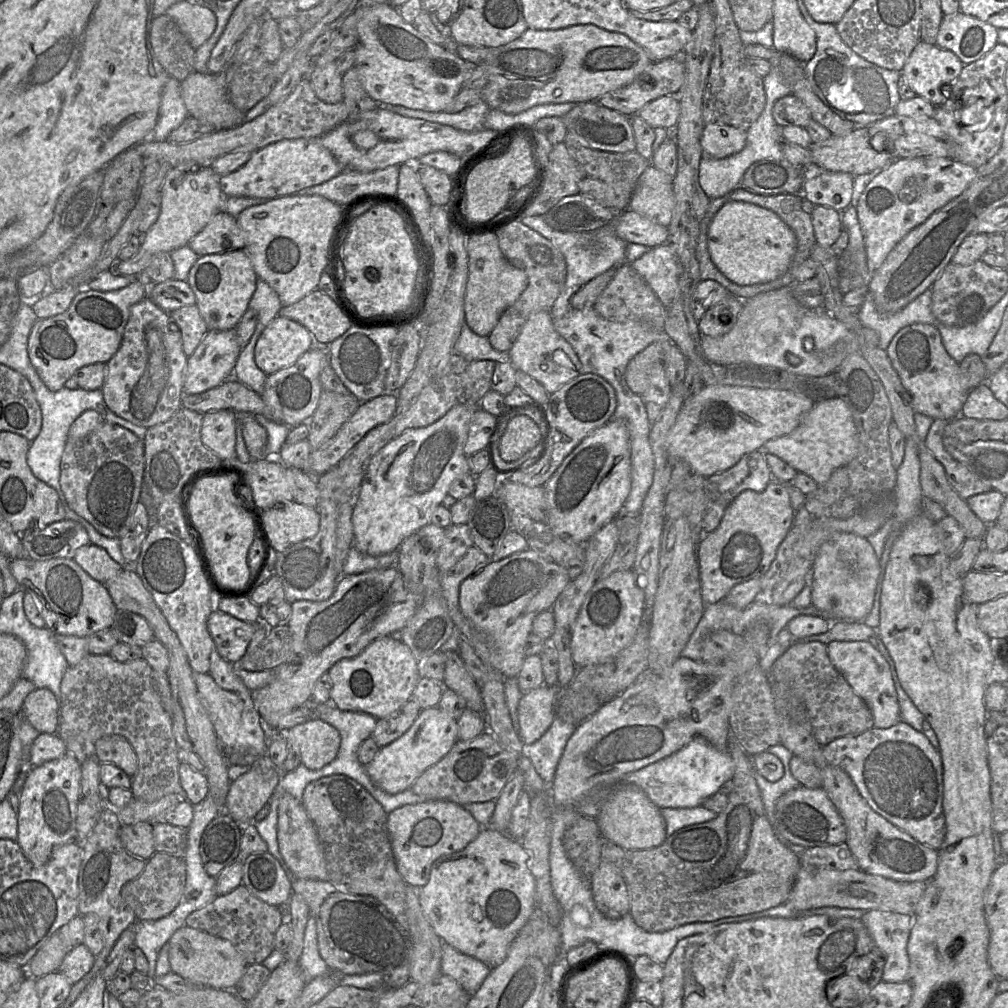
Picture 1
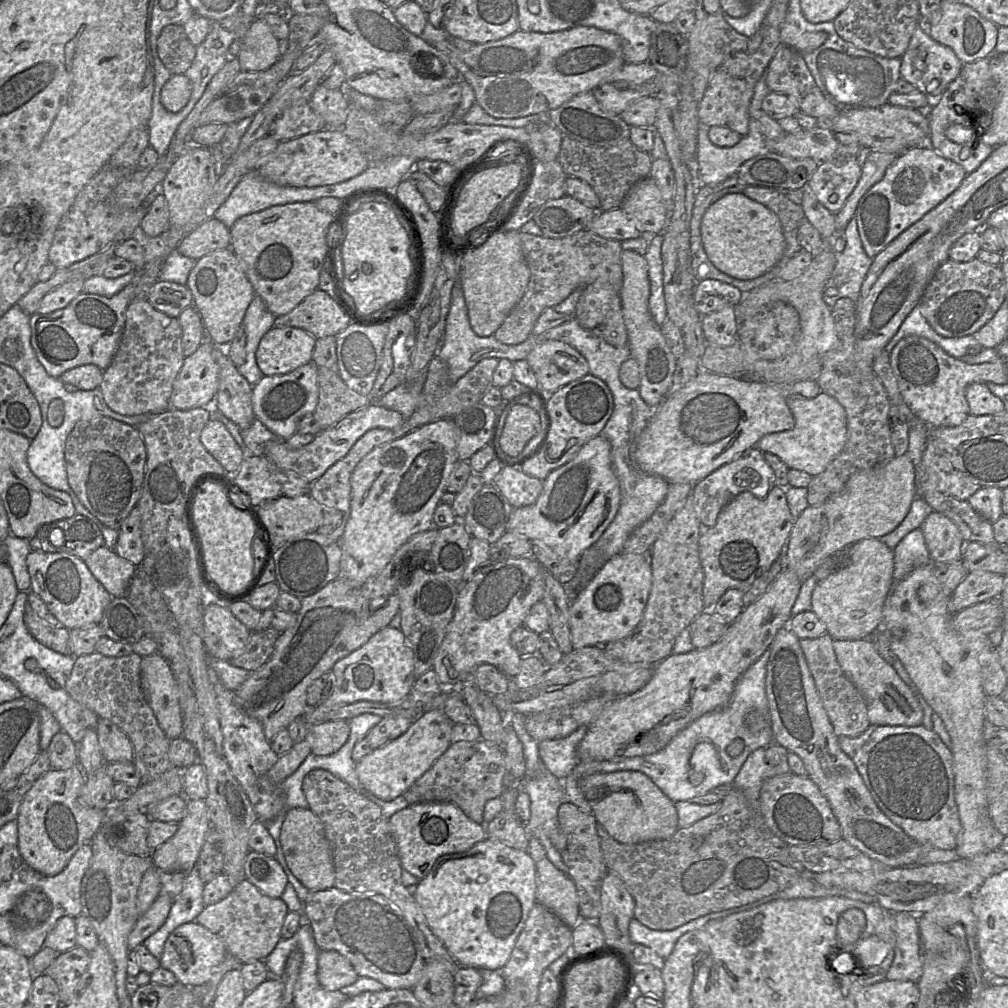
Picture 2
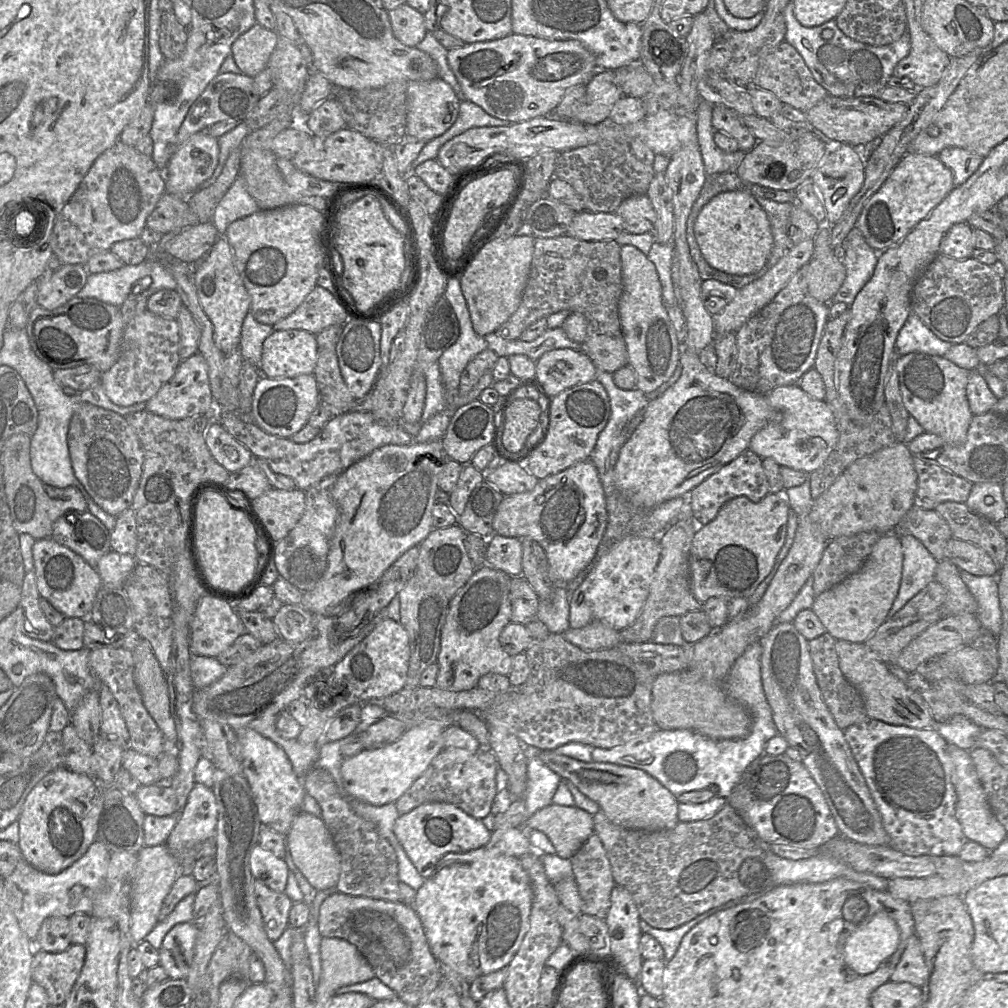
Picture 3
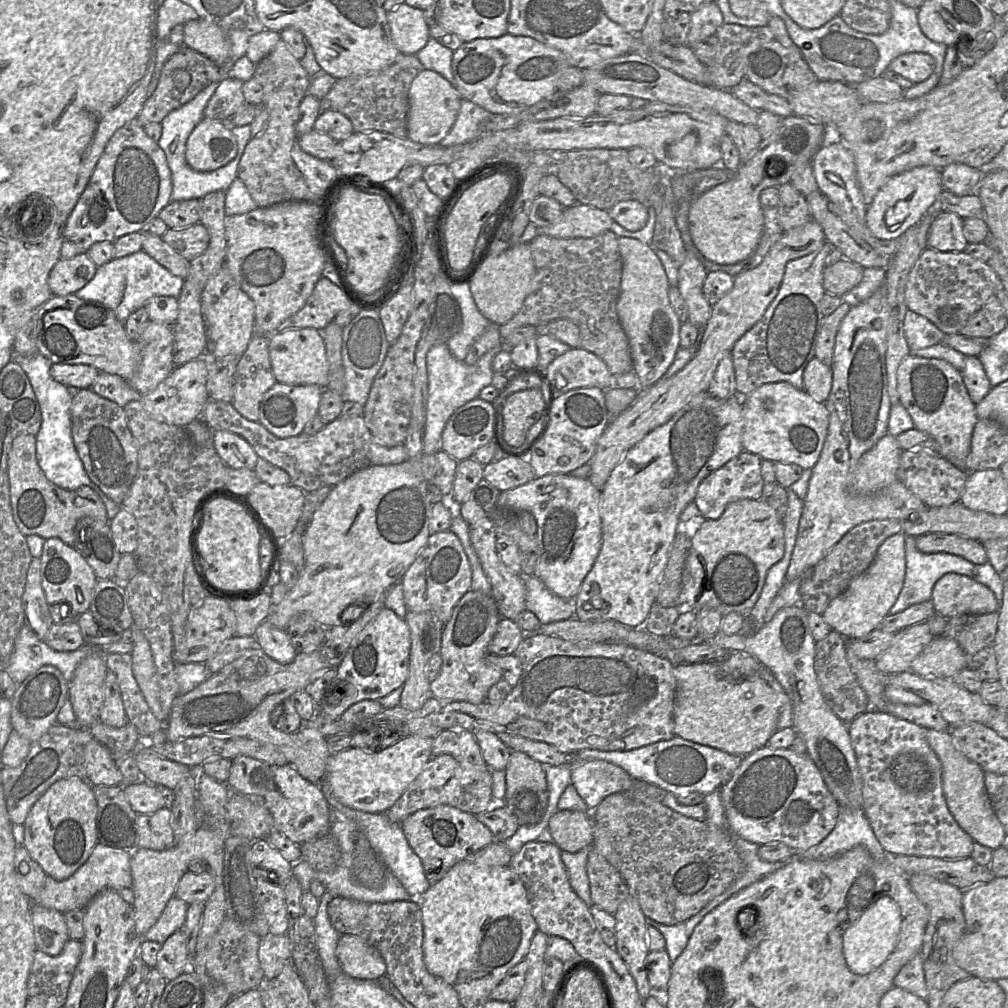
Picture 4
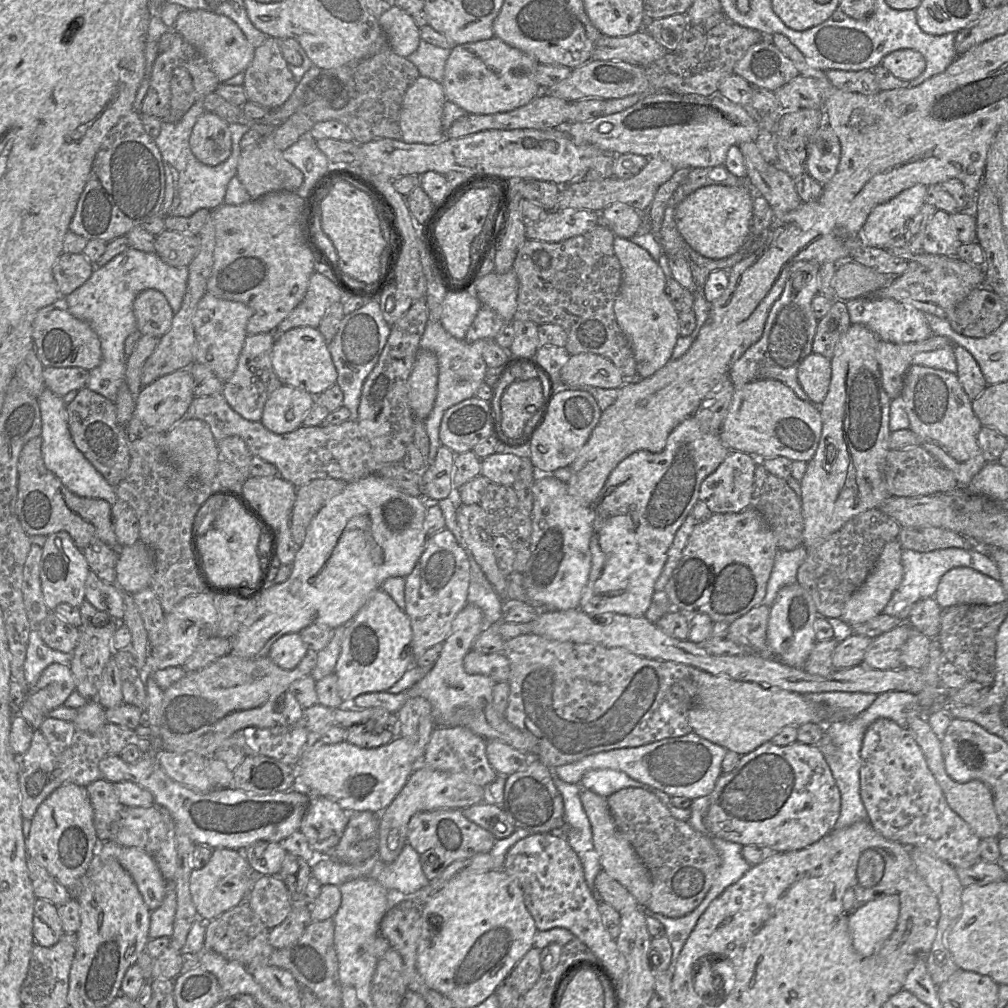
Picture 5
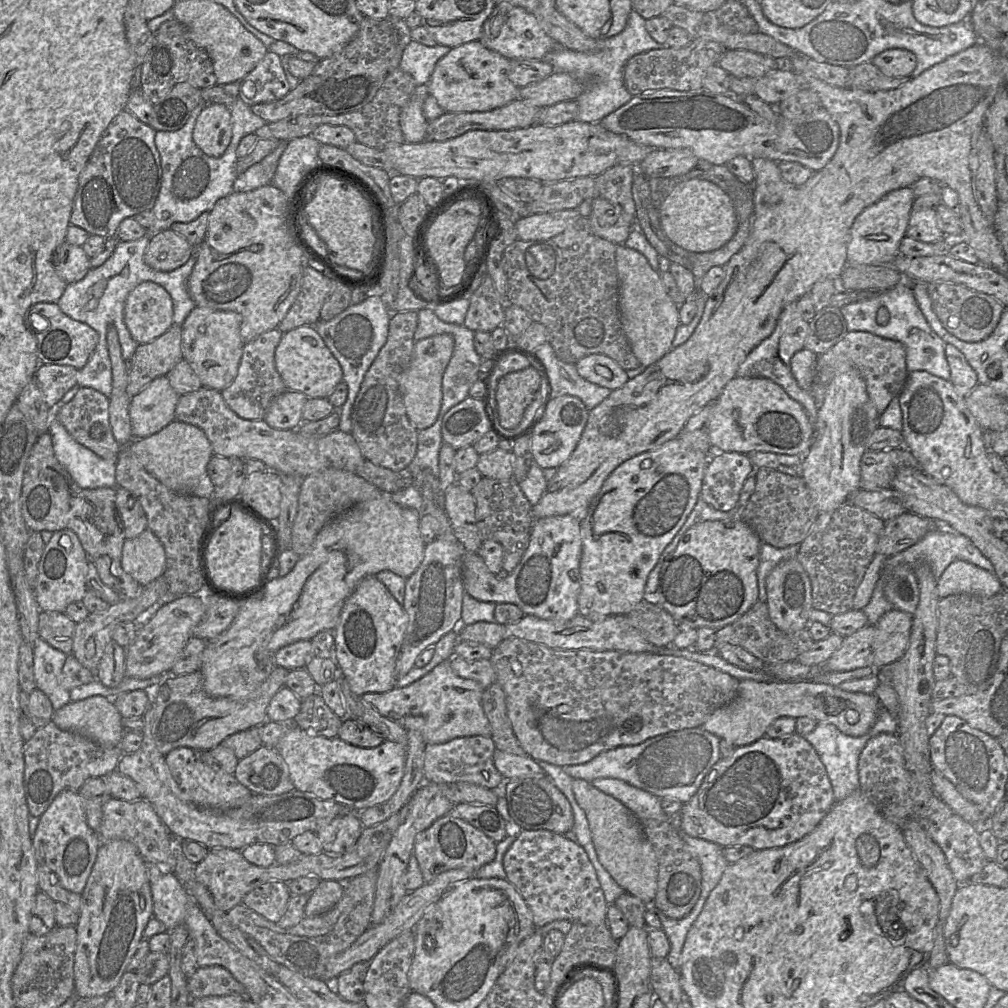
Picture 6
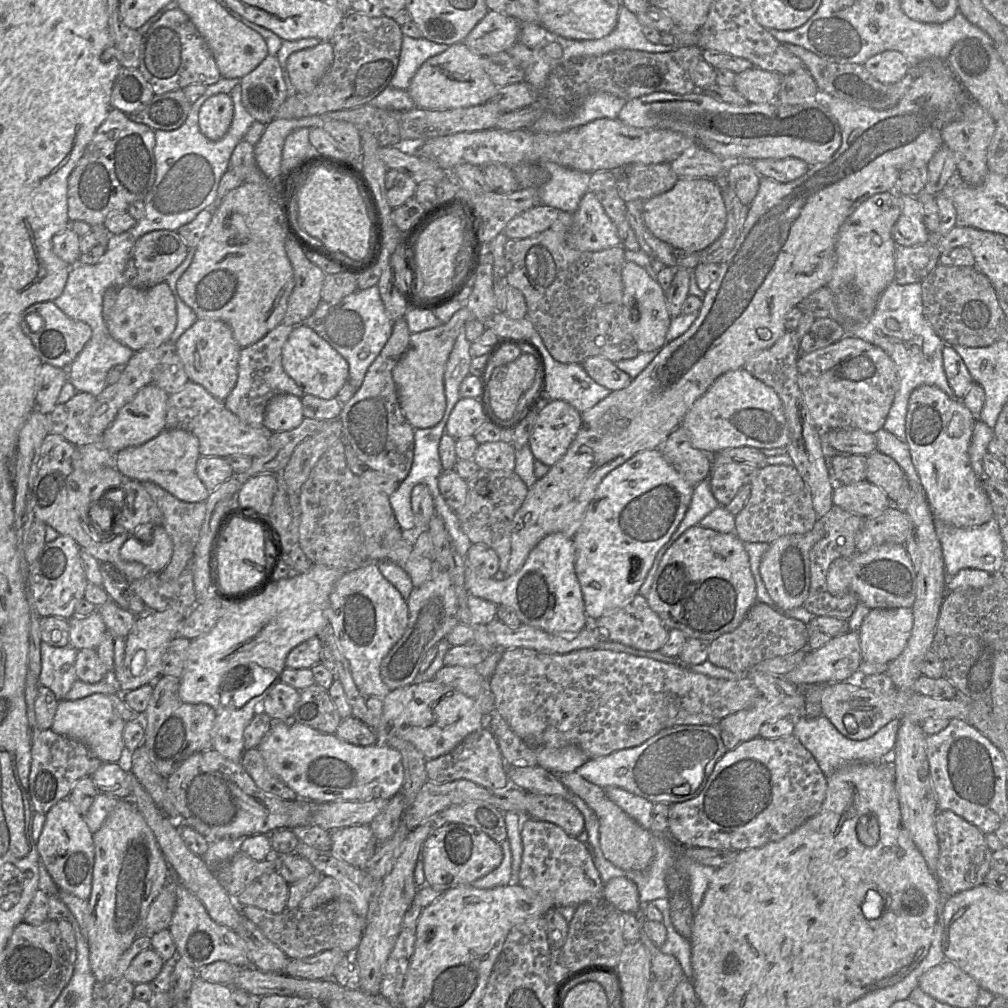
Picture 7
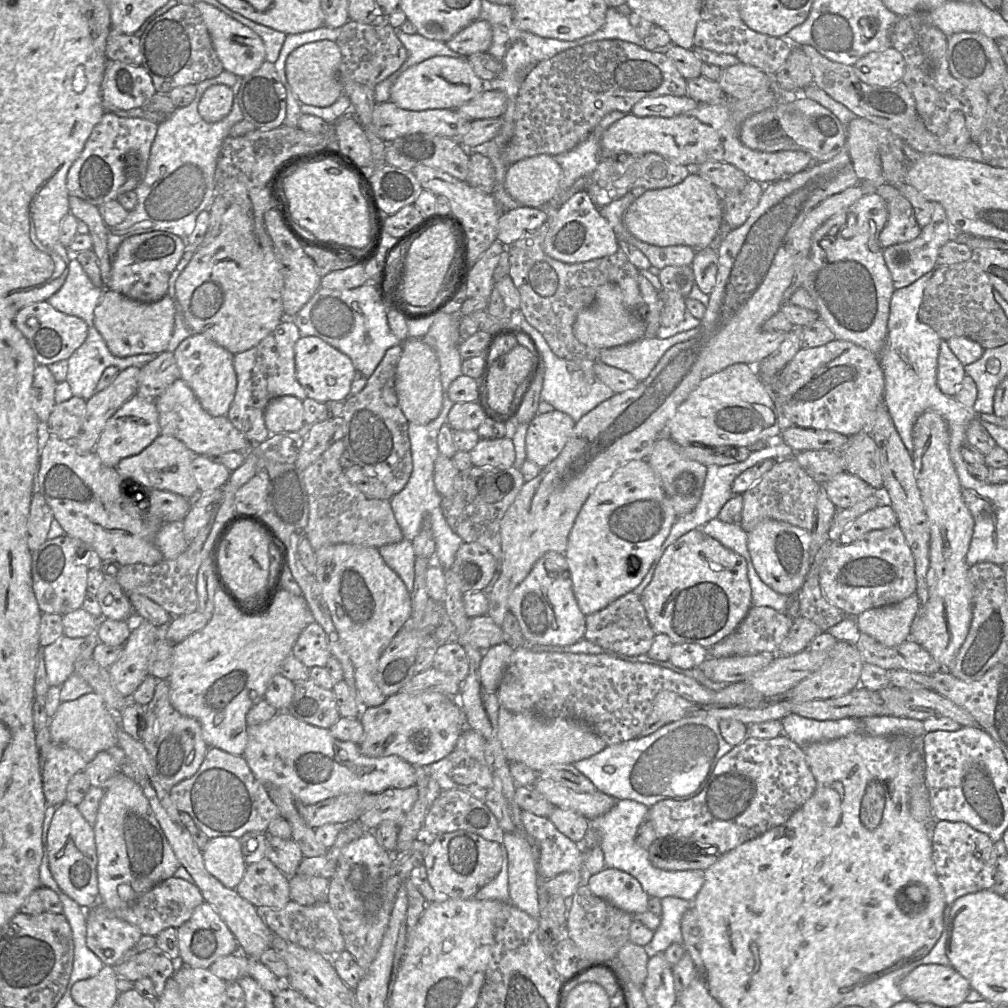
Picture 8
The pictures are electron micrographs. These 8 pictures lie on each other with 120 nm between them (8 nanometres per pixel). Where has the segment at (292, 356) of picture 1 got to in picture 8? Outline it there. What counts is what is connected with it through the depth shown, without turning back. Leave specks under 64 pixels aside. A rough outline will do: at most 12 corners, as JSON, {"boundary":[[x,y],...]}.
{"boundary":[[301,336],[295,375],[308,398],[344,402],[356,369],[316,336]]}

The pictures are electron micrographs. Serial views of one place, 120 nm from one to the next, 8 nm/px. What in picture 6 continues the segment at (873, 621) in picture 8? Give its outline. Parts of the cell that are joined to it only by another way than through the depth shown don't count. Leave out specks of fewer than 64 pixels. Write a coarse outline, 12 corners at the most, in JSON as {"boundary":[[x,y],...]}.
{"boundary":[[895,608],[877,621],[875,671],[903,656],[912,615]]}

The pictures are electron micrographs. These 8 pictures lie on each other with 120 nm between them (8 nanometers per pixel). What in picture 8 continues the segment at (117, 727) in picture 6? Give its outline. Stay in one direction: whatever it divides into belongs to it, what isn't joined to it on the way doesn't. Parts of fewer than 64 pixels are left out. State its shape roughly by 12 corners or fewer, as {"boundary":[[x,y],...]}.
{"boundary":[[95,692],[61,701],[51,742],[86,762],[117,745],[119,722]]}

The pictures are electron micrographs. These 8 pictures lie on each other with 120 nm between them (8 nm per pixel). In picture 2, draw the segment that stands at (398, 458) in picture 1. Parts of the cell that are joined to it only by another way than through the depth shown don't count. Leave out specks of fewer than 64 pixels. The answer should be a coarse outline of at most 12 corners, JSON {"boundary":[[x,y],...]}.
{"boundary":[[443,418],[350,478],[338,578],[361,588],[433,527],[459,460]]}

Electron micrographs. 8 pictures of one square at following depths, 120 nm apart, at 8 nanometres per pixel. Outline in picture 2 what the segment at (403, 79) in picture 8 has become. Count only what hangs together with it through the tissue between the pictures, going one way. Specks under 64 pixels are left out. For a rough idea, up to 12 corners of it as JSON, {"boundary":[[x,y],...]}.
{"boundary":[[592,26],[433,45],[495,118],[548,113],[625,63]]}

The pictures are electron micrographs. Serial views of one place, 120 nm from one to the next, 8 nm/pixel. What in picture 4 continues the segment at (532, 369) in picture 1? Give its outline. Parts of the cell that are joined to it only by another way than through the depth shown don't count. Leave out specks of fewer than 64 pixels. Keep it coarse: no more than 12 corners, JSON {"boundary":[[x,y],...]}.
{"boundary":[[571,348],[544,371],[555,398],[573,389],[614,387],[597,355]]}

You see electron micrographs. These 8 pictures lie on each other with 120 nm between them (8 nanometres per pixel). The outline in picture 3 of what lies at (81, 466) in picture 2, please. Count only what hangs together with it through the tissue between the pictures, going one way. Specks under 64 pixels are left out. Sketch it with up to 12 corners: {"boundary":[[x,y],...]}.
{"boundary":[[90,403],[72,416],[74,474],[115,517],[144,453],[126,418]]}

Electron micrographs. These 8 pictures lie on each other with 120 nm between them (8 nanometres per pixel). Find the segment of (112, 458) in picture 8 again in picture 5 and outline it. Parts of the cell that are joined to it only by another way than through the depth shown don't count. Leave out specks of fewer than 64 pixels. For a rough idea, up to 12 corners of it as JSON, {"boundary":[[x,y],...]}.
{"boundary":[[189,368],[143,386],[134,414],[167,432],[196,397]]}

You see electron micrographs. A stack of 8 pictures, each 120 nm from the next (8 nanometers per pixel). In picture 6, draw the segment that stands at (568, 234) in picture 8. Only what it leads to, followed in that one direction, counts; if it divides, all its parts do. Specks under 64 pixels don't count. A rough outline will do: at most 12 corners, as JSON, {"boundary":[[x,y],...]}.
{"boundary":[[601,196],[589,221],[594,234],[623,244],[633,226]]}

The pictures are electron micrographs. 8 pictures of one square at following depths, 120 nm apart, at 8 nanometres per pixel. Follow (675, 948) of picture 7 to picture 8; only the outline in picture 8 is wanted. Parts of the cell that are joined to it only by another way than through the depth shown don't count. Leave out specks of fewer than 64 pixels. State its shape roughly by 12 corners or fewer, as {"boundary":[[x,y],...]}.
{"boundary":[[661,900],[660,925],[645,946],[649,957],[683,944],[681,919],[692,902]]}

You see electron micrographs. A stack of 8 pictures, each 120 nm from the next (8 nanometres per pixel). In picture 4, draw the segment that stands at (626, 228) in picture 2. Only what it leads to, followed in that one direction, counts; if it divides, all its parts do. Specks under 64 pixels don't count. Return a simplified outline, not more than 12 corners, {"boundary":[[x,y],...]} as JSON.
{"boundary":[[576,203],[539,233],[591,238],[610,230],[608,210]]}

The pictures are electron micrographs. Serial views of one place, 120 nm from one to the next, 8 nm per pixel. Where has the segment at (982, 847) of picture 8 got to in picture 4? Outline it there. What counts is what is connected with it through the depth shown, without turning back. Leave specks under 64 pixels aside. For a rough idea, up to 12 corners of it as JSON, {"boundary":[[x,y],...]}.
{"boundary":[[847,724],[863,811],[888,855],[963,859],[927,729]]}

